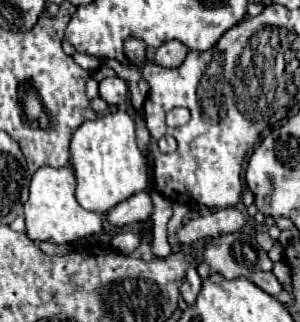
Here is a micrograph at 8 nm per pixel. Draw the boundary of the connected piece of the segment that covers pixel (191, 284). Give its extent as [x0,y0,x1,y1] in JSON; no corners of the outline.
[180,266,202,306]

